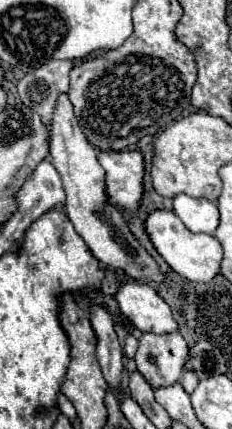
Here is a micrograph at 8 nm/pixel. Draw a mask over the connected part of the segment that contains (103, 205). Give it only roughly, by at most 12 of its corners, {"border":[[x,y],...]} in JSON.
{"border":[[60,95],[50,159],[64,211],[104,267],[164,285],[108,201],[106,171]]}

